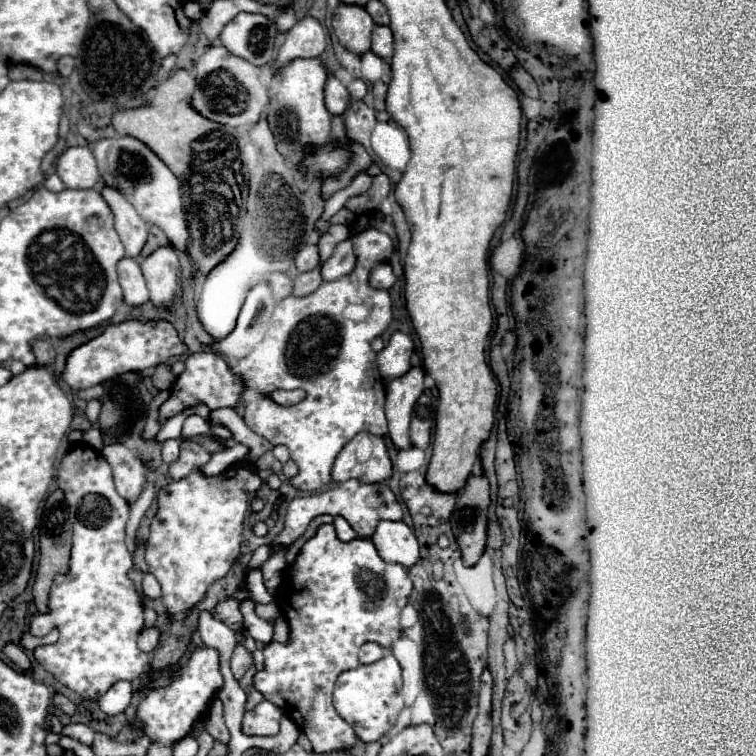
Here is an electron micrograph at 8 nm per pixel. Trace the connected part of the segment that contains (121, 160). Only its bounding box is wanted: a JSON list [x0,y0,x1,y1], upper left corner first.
[94,135,190,251]

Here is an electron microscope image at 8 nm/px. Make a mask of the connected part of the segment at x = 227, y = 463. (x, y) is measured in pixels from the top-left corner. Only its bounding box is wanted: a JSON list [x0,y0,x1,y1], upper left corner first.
[202,445,250,475]

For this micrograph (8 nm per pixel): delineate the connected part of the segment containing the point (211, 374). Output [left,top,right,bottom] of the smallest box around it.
[160,351,244,423]

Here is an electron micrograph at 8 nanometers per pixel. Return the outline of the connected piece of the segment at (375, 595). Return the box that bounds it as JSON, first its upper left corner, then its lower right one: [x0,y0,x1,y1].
[254,525,412,753]

